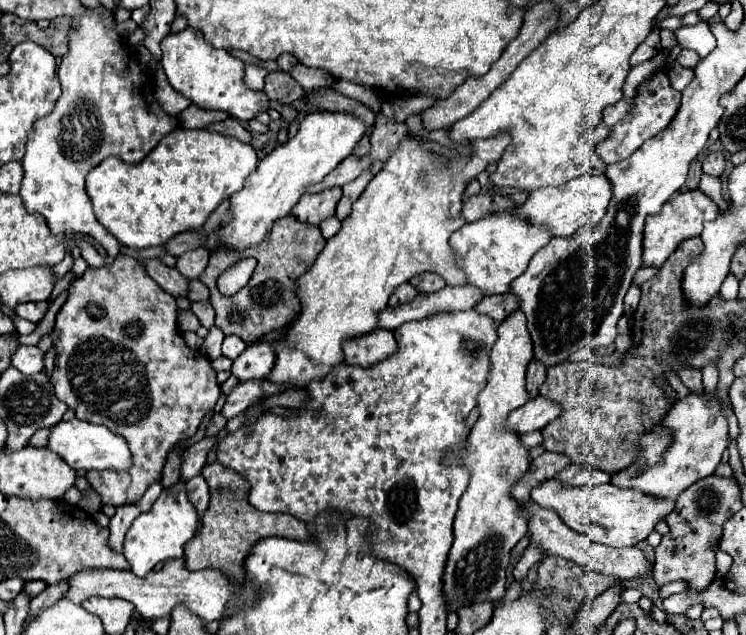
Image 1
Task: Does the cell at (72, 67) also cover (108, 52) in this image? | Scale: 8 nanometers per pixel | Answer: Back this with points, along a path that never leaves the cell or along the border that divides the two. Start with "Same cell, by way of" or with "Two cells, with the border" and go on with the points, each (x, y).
Same cell, by way of (90, 54)

